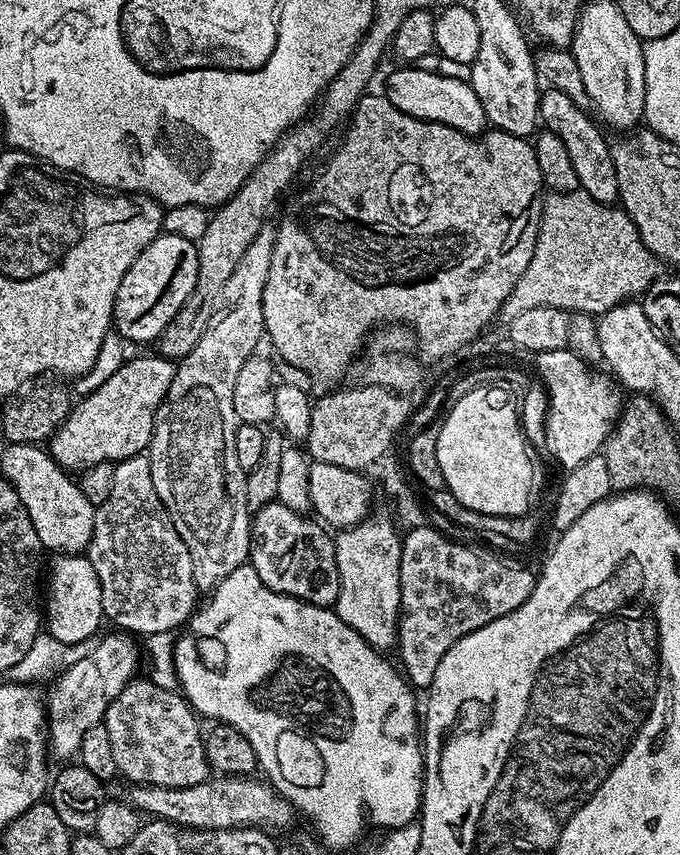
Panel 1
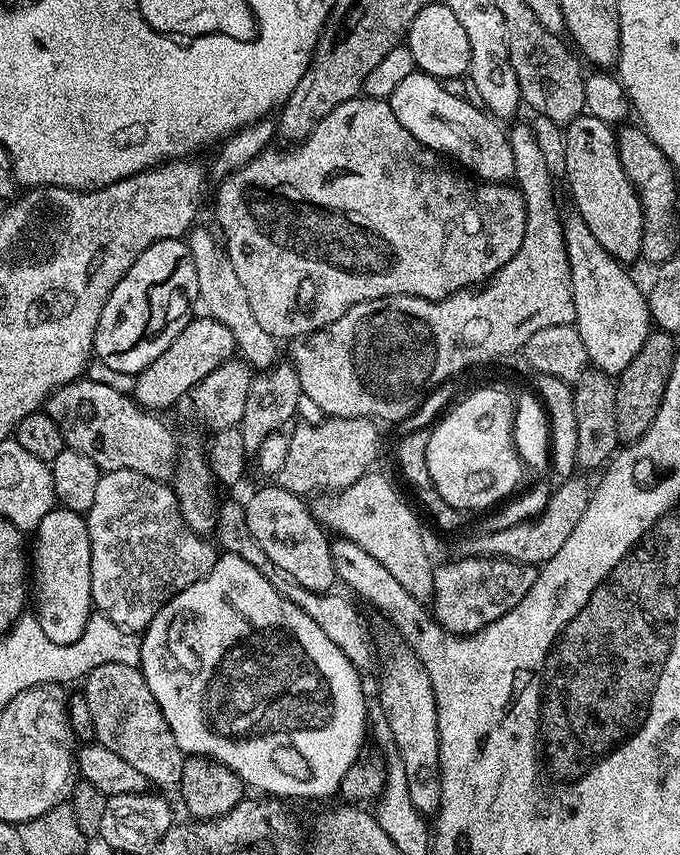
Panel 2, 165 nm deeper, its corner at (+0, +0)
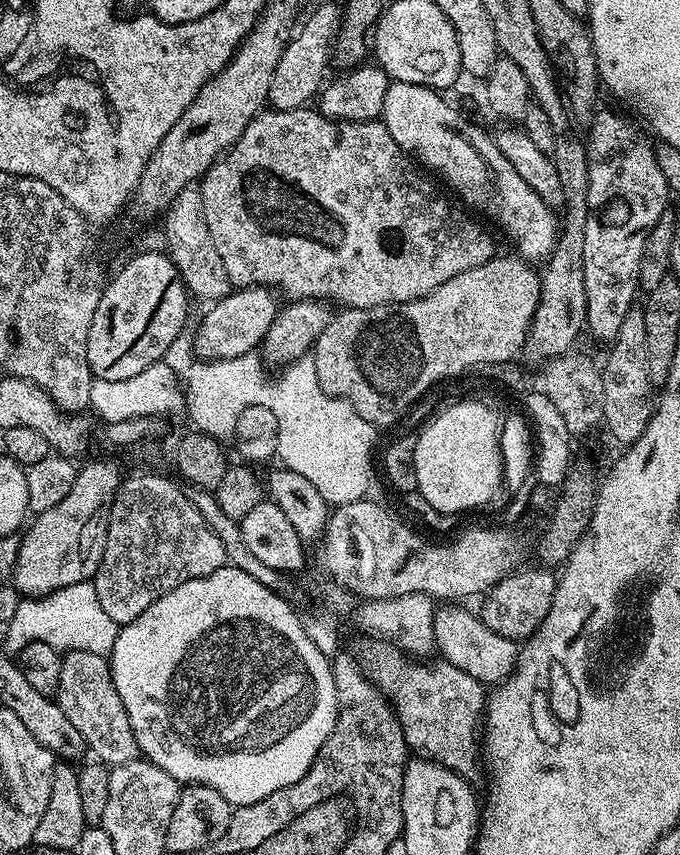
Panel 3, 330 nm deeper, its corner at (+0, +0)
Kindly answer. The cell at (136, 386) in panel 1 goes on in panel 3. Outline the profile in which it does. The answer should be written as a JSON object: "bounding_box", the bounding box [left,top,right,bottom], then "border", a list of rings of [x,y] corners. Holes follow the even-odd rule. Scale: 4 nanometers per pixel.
{"bounding_box":[194,288,278,362],"border":[[[236,288],[215,301],[212,308],[200,320],[200,325],[194,331],[194,352],[201,361],[211,362],[238,358],[247,352],[256,352],[266,338],[266,330],[270,330],[270,322],[274,322],[278,311],[277,297],[273,289]]]}

